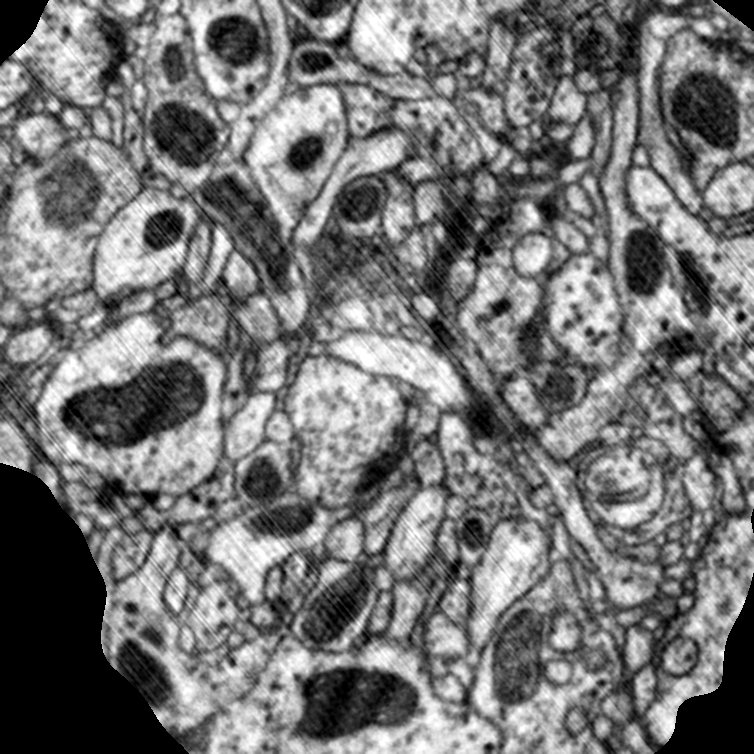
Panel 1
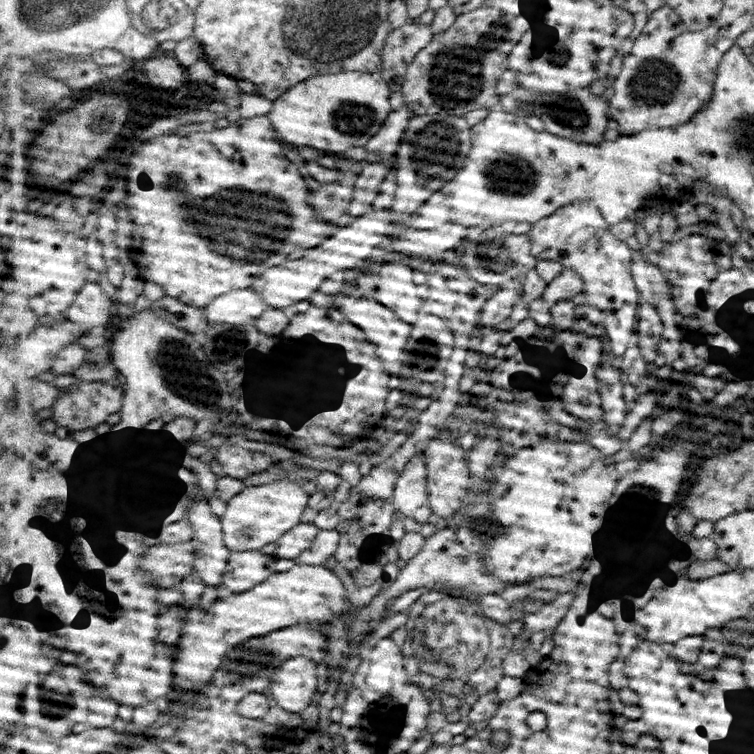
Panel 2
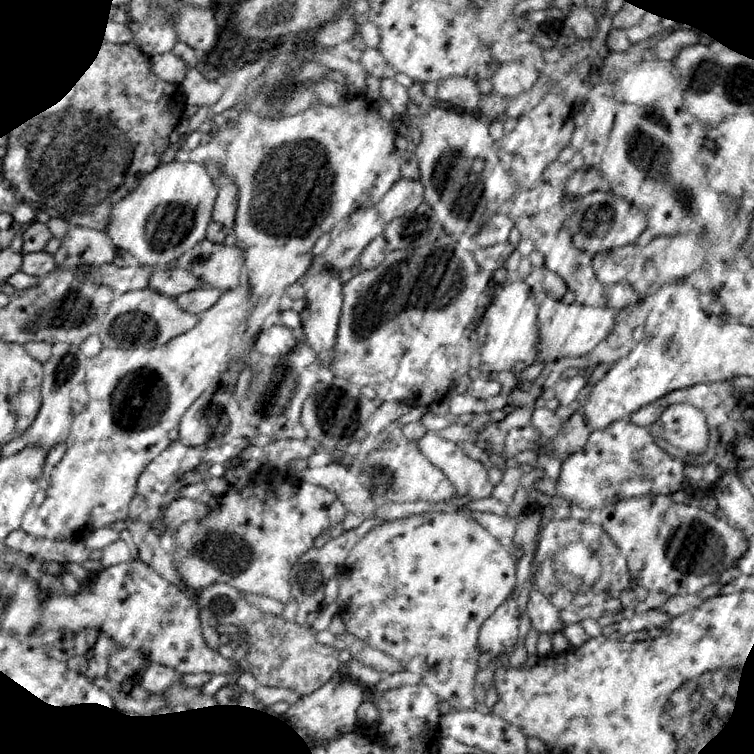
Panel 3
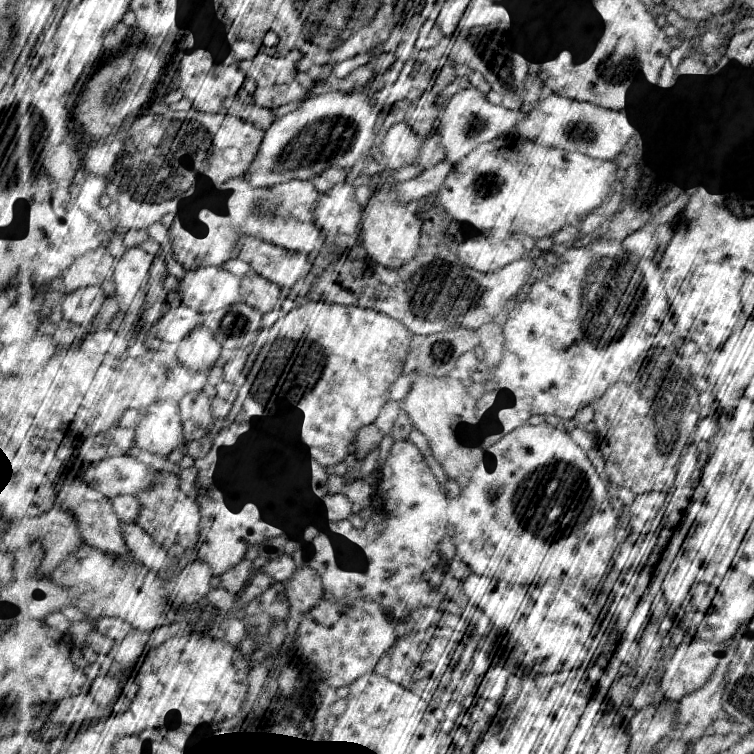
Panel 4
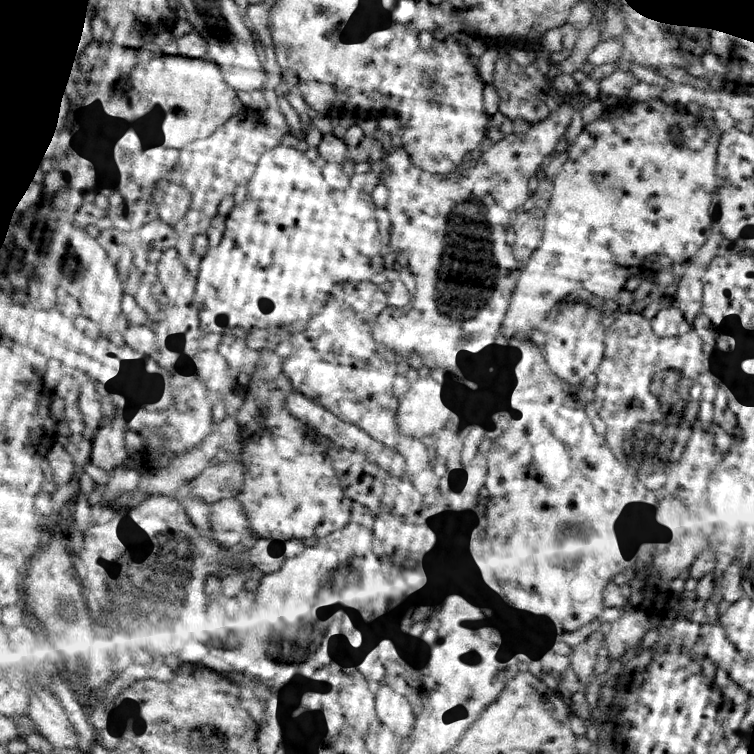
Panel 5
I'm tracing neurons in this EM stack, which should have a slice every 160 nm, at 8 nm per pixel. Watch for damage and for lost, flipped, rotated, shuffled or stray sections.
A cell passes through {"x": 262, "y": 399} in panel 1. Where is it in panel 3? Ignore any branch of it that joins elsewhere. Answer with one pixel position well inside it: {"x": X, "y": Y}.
{"x": 404, "y": 197}

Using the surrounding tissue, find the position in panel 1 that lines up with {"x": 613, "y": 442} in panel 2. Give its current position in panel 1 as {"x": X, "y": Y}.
{"x": 576, "y": 234}

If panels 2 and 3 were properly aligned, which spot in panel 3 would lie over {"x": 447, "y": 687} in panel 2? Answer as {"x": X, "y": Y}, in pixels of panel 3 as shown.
{"x": 616, "y": 585}

